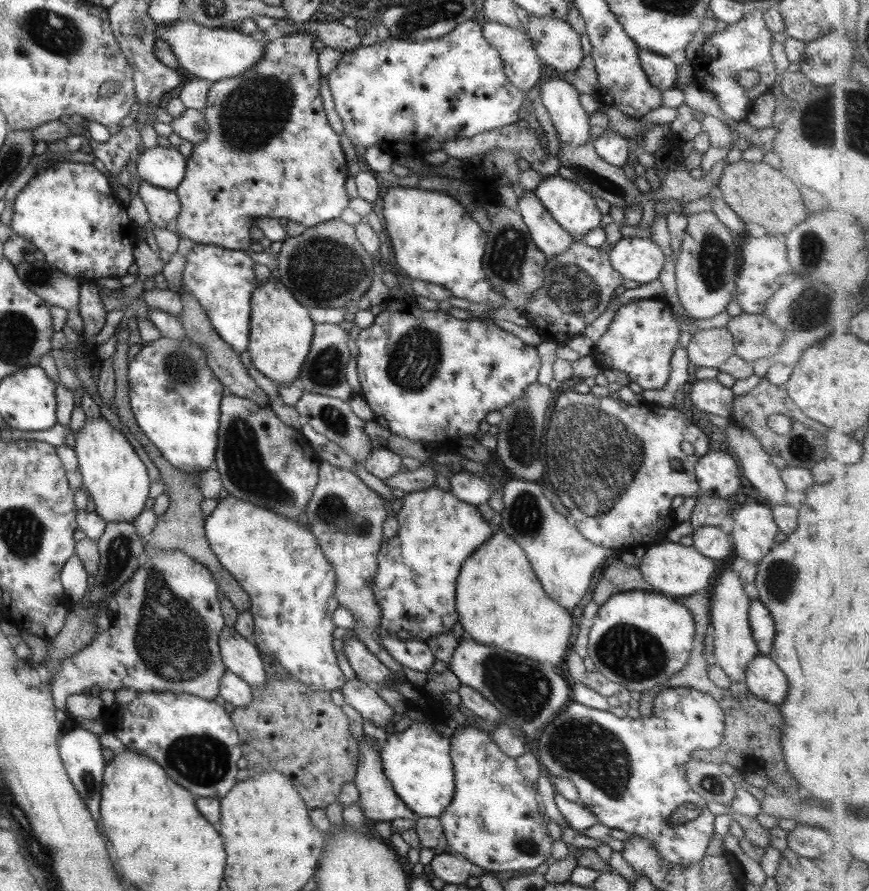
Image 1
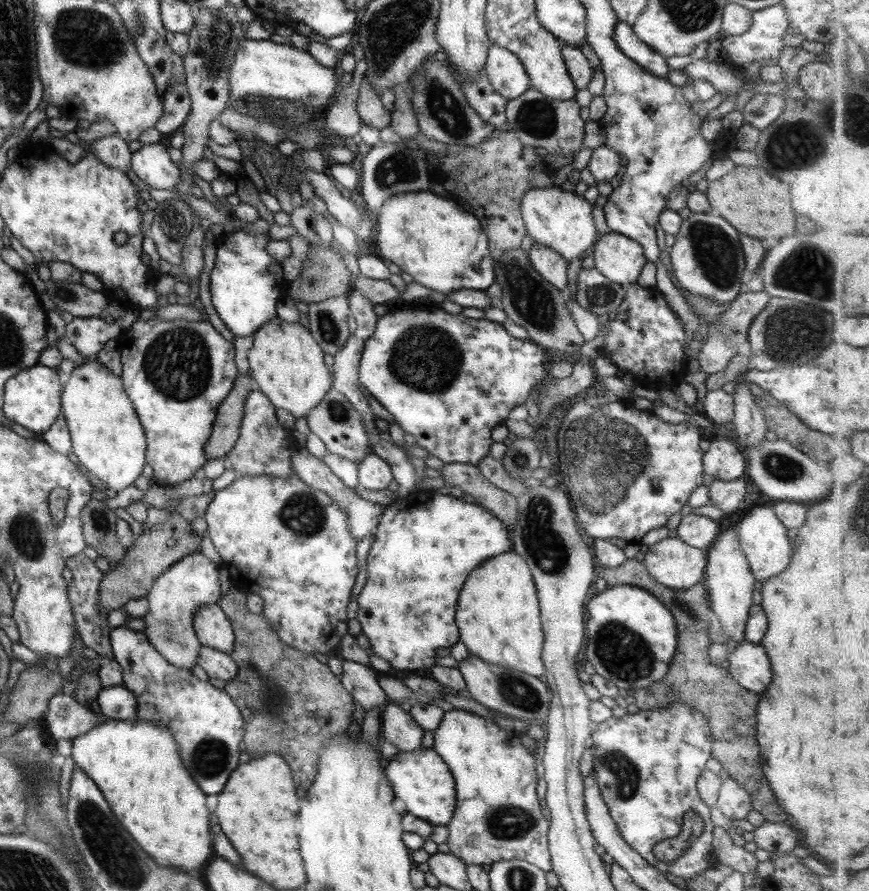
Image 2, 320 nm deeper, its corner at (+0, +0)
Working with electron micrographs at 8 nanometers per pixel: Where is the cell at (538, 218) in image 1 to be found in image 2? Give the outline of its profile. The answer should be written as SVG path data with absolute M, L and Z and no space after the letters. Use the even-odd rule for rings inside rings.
M534 242L527 252L533 270L551 286L563 292L566 288L565 270L568 263L548 246Z

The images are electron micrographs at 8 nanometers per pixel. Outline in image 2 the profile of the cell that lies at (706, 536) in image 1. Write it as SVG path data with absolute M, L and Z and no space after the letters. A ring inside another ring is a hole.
M688 514L683 516L679 522L677 530L677 539L685 545L707 552L711 542L717 536L717 524L715 520L703 516Z

